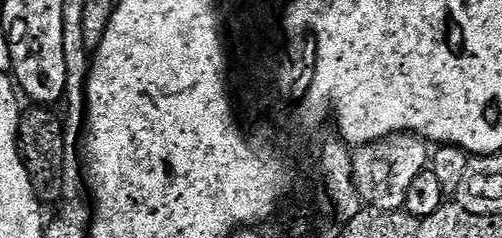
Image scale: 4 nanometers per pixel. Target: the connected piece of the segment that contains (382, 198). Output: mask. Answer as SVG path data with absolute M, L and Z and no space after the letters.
M394 133L391 137L361 145L352 153L352 184L369 210L395 213L403 210L410 183L429 165L429 142L410 133Z

